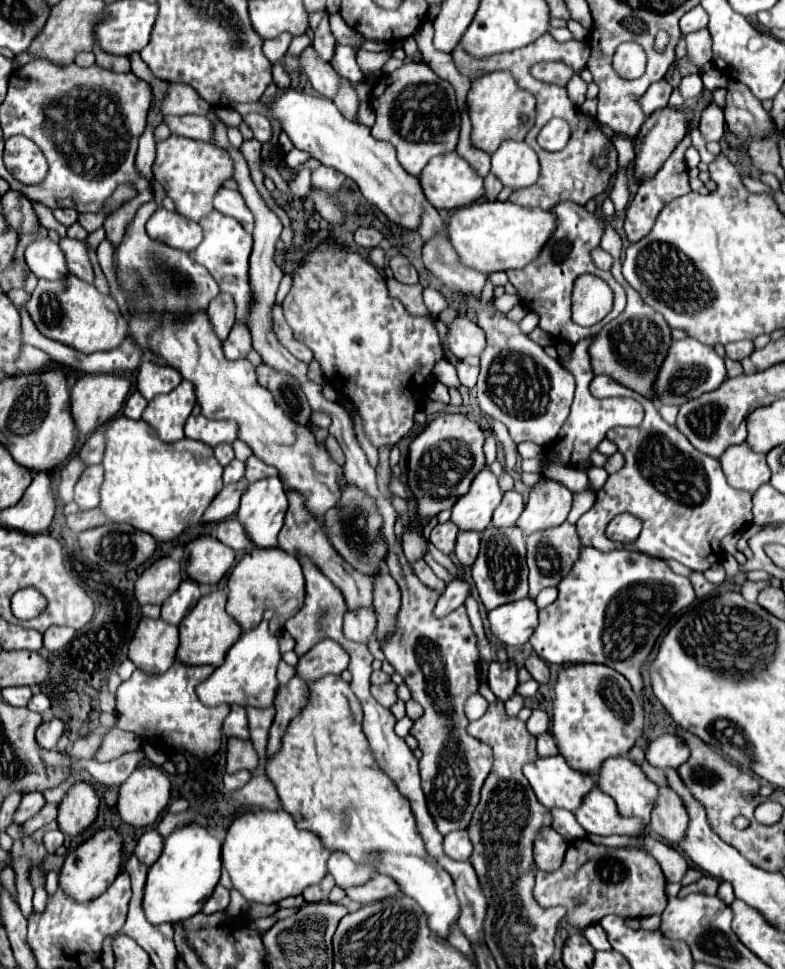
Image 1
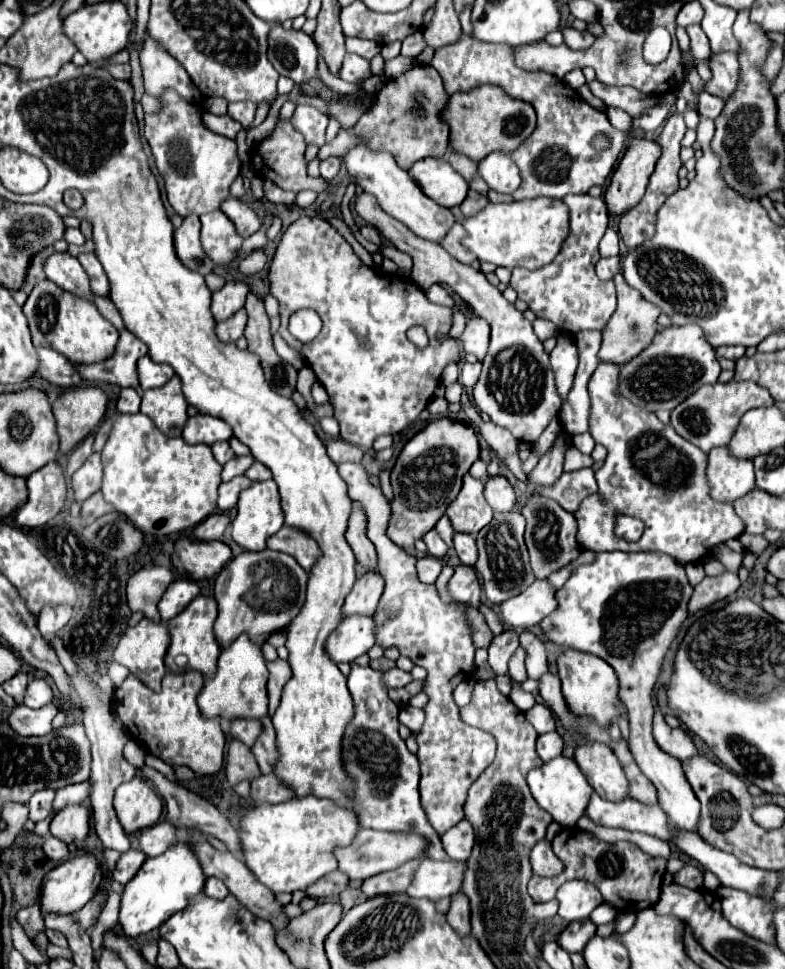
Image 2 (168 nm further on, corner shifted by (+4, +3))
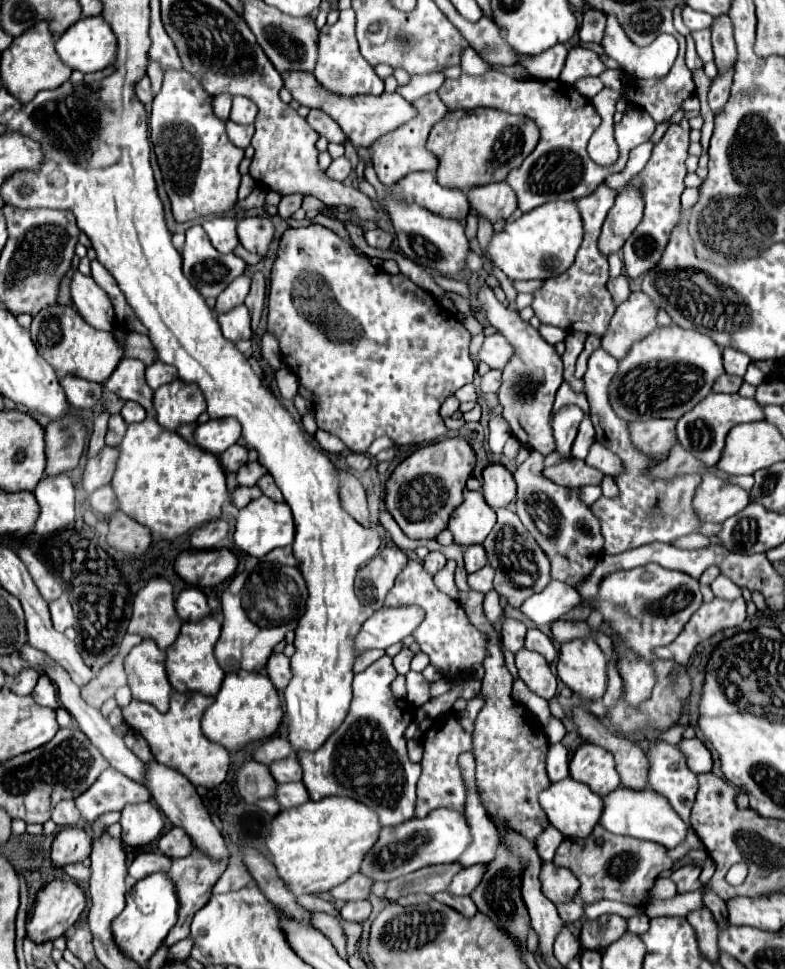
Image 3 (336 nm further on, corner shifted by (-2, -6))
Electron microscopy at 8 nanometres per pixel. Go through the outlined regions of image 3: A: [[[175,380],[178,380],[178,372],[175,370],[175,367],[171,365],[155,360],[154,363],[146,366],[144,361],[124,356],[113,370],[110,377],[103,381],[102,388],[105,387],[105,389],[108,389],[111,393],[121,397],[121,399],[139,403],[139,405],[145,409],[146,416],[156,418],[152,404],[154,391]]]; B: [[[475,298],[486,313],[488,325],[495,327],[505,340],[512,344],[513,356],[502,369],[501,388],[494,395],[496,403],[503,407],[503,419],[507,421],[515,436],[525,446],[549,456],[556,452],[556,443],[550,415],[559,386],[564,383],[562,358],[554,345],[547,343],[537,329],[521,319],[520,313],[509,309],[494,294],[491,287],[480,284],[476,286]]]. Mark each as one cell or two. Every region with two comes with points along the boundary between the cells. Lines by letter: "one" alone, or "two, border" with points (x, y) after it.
A: two, border (146, 366), (144, 370), (145, 381), (153, 392)
B: one

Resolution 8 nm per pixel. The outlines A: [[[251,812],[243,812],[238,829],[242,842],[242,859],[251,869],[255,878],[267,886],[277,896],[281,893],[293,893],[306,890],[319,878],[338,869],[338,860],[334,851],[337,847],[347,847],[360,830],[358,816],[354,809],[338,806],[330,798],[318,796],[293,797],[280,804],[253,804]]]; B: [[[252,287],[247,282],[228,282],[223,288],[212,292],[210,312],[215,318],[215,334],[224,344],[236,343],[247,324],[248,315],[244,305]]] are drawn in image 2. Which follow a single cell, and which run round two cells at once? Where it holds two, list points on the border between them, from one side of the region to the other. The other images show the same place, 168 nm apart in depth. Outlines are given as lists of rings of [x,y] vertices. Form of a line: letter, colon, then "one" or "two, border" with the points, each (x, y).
A: one
B: two, border (243, 308), (240, 307), (231, 315), (216, 322)

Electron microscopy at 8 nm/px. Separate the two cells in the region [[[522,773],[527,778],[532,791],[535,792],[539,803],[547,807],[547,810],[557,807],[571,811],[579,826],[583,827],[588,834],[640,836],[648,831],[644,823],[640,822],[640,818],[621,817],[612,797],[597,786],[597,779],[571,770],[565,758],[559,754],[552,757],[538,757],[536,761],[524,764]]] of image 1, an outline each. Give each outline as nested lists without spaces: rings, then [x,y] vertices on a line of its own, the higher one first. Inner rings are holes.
[[[559,754],[552,757],[538,757],[536,761],[524,764],[522,773],[527,778],[532,791],[535,792],[539,803],[547,807],[547,810],[557,807],[573,812],[574,808],[582,803],[583,796],[597,786],[595,777],[588,777],[585,774],[579,774],[579,771],[571,770],[565,758]]]
[[[599,786],[583,796],[579,807],[572,812],[579,826],[593,835],[645,835],[648,829],[640,818],[624,818],[618,814],[615,801]]]

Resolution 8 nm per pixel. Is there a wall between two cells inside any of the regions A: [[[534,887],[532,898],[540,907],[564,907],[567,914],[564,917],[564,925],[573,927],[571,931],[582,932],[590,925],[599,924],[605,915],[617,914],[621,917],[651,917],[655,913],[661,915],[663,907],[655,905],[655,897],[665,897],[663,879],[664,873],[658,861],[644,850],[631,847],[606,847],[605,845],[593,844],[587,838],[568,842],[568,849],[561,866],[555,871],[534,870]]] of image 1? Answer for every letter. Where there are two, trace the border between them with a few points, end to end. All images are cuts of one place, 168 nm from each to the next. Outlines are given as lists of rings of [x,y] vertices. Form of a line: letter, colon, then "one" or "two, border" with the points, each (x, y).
A: one

